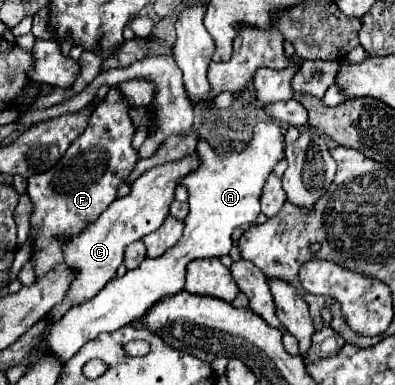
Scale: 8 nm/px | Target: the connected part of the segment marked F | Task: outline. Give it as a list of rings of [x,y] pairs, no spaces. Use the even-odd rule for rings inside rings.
[[[112,86],[106,98],[92,110],[86,130],[70,144],[60,162],[54,168],[28,178],[28,196],[34,204],[30,214],[30,236],[36,278],[42,278],[64,264],[62,246],[98,220],[98,216],[116,200],[118,186],[126,182],[140,160],[138,150],[132,146],[134,124],[128,116],[130,108],[132,106],[120,88]]]

